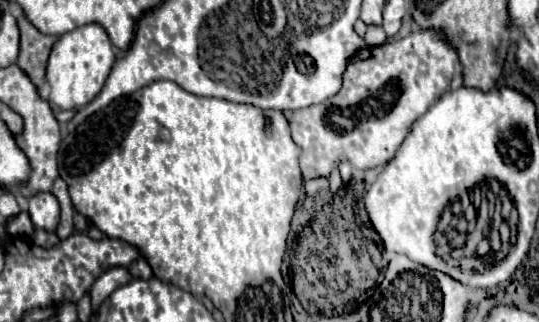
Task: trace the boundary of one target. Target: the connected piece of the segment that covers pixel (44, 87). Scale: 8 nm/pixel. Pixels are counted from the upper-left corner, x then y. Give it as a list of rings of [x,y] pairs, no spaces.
[[[25,16],[19,18],[19,30],[21,30],[21,50],[17,64],[29,74],[33,84],[39,88],[41,96],[47,96],[49,84],[45,82],[45,68],[51,48],[57,42],[57,36],[41,34]]]

